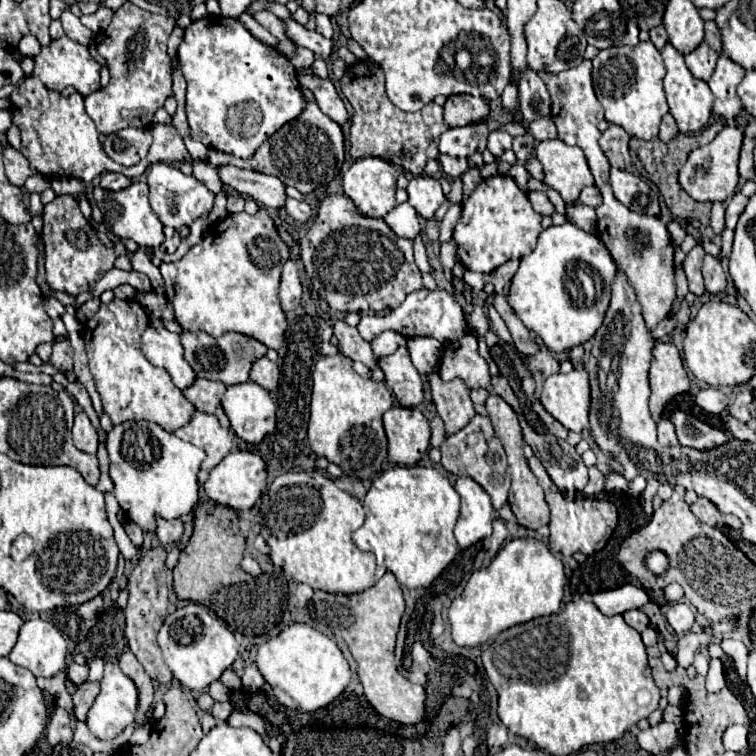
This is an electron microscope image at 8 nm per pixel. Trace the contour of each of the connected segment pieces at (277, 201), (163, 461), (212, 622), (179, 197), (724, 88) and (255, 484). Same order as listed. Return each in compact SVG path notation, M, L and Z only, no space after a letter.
M222 166L218 168L220 180L232 186L242 196L256 200L264 208L284 208L286 200L286 186L276 176L260 174L254 170L242 170L236 166Z
M124 424L112 426L106 434L106 448L110 454L110 478L114 482L114 496L126 516L136 522L142 530L156 530L156 516L164 520L174 520L186 516L198 502L198 470L204 460L204 450L190 442L180 440L172 432L162 430L152 424L152 434L160 440L160 456L148 468L134 468L128 458L122 456L122 436L126 432Z
M186 602L184 606L168 614L164 626L158 632L158 644L166 666L184 688L194 692L206 690L238 658L238 642L234 634L228 630L222 618L210 612L212 610L202 604Z
M164 162L152 164L146 170L146 178L150 186L150 206L164 226L176 230L180 230L182 226L190 226L196 218L206 216L214 204L214 194L202 182L198 182L194 176L182 174L178 168L168 166Z
M720 54L716 72L708 80L708 86L714 94L714 106L712 106L714 116L718 116L722 120L732 120L742 112L742 102L736 94L736 86L740 84L744 74L746 74L746 70L740 64L732 62L728 56Z
M230 452L208 476L204 490L208 494L208 498L212 498L214 502L228 506L236 512L242 510L250 510L258 498L262 496L266 488L266 462L262 460L260 454L254 452Z

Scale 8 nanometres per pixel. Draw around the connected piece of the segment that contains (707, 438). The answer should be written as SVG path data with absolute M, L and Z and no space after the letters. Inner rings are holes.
M676 412L676 414L672 414L670 420L676 426L680 446L708 450L708 448L718 448L720 444L726 444L728 440L732 440L732 436L728 432L712 428L692 414Z

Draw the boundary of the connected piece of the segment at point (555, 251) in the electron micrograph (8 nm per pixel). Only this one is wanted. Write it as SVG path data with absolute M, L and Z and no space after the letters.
M572 222L550 226L540 232L532 254L520 260L510 284L508 304L522 324L542 338L550 352L568 352L590 340L602 326L614 274L616 264L598 236L580 230Z

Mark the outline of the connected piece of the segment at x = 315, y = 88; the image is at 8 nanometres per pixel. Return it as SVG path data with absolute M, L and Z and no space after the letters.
M298 76L298 80L300 80L302 88L310 88L314 92L316 104L320 106L320 110L326 116L330 116L338 124L344 124L348 120L346 106L330 80L322 80L318 76Z

